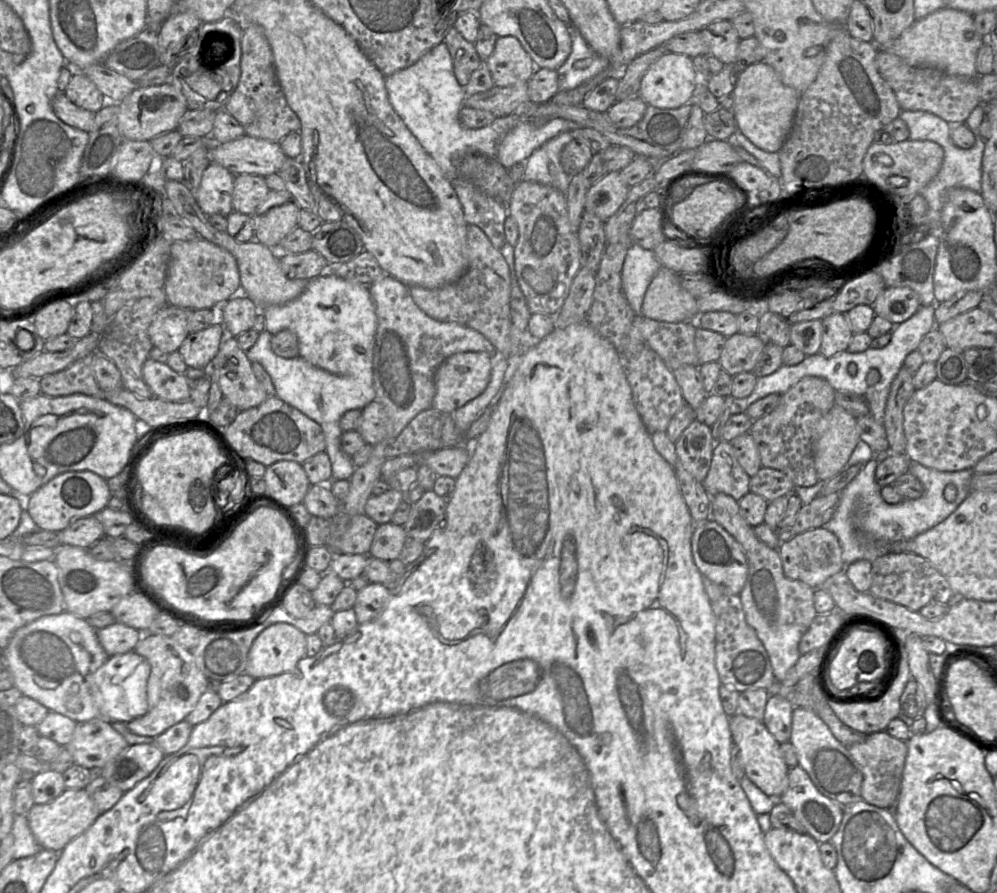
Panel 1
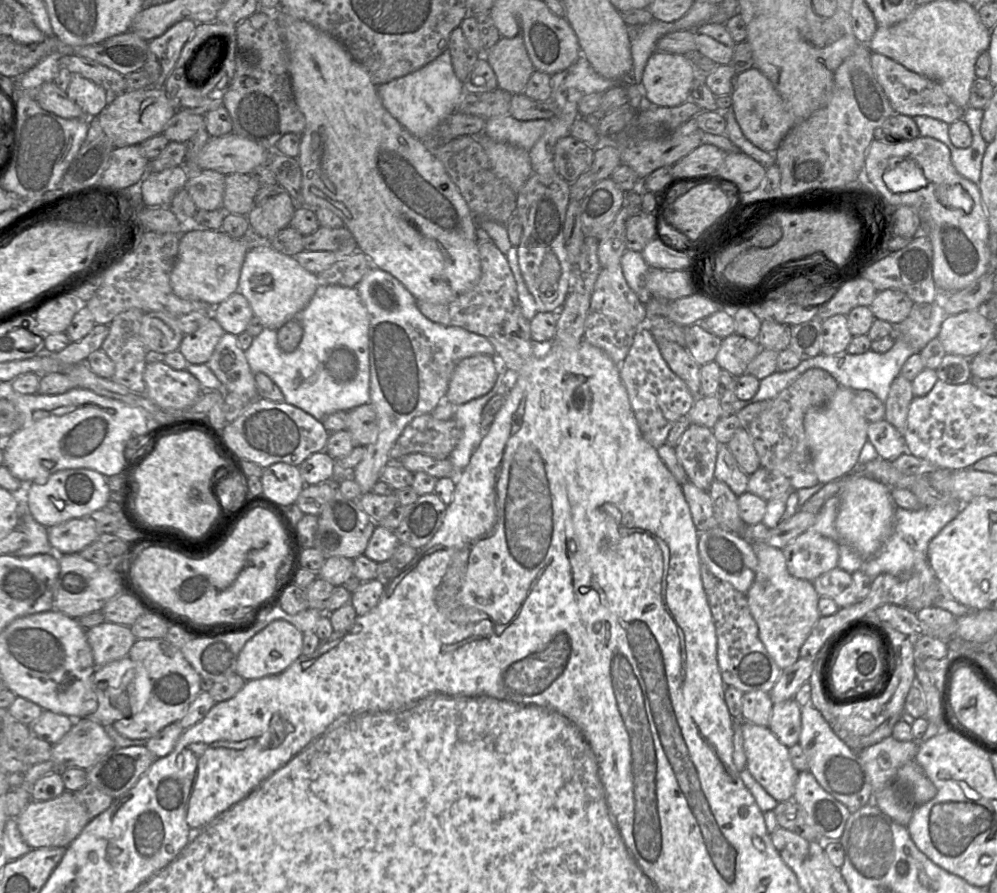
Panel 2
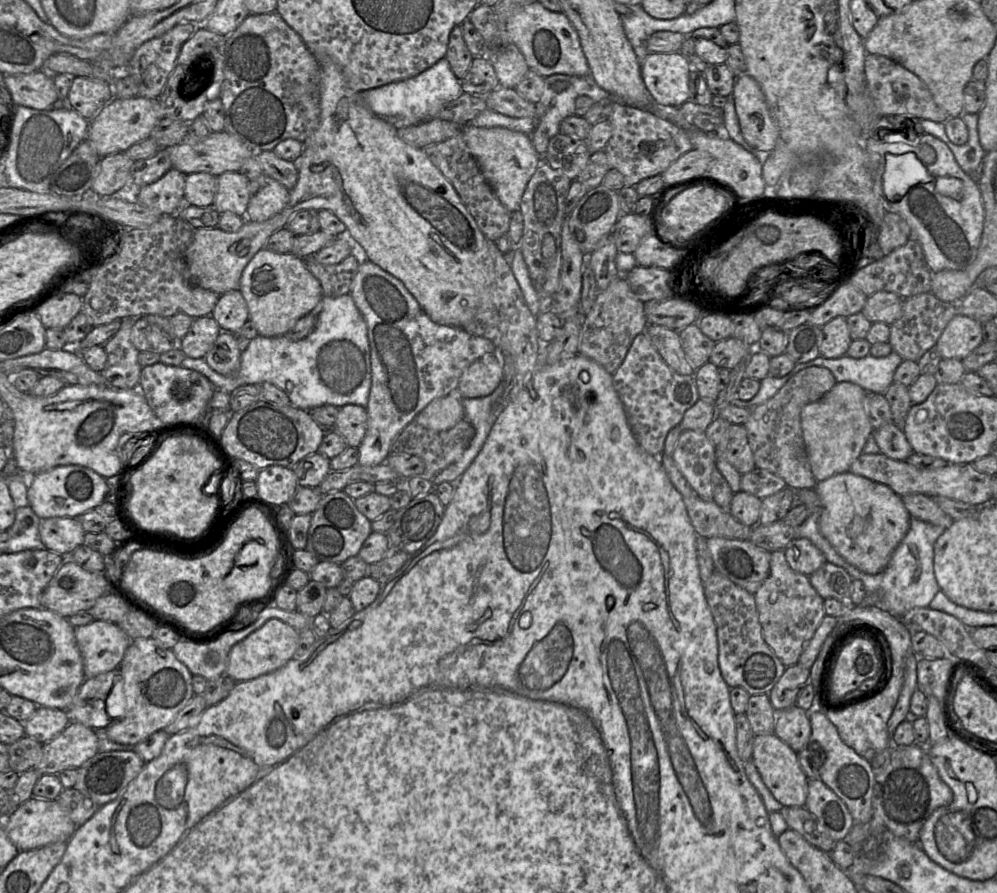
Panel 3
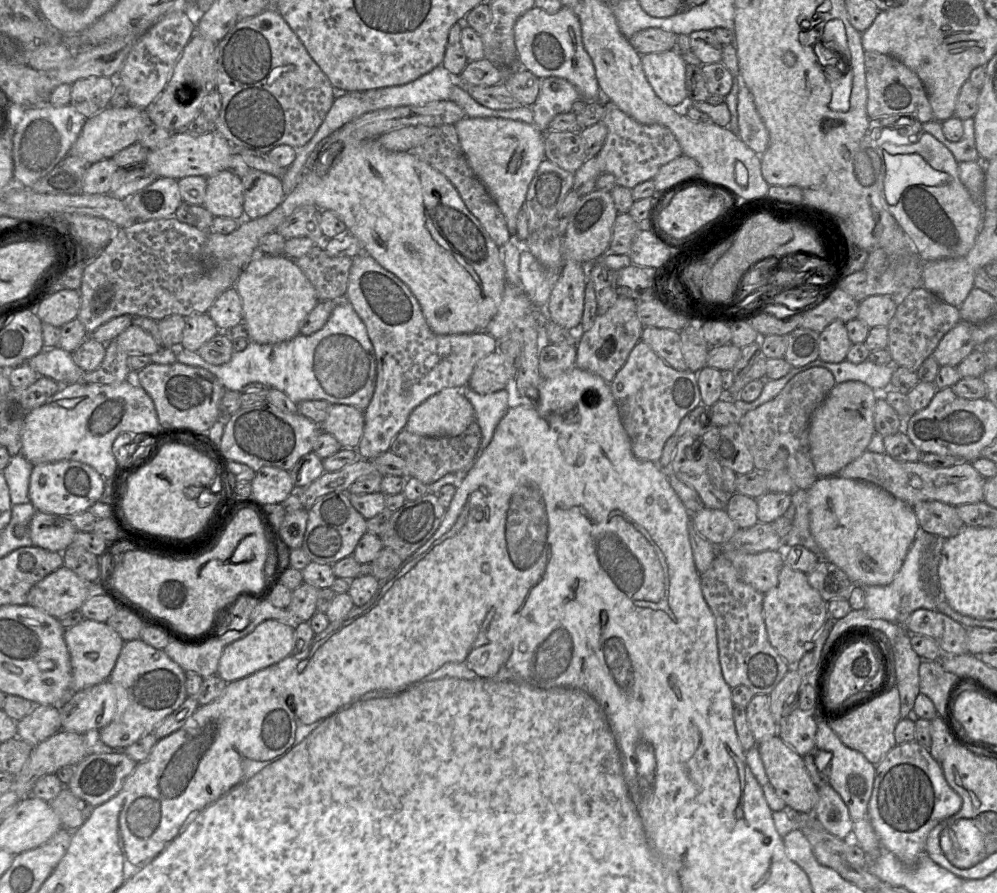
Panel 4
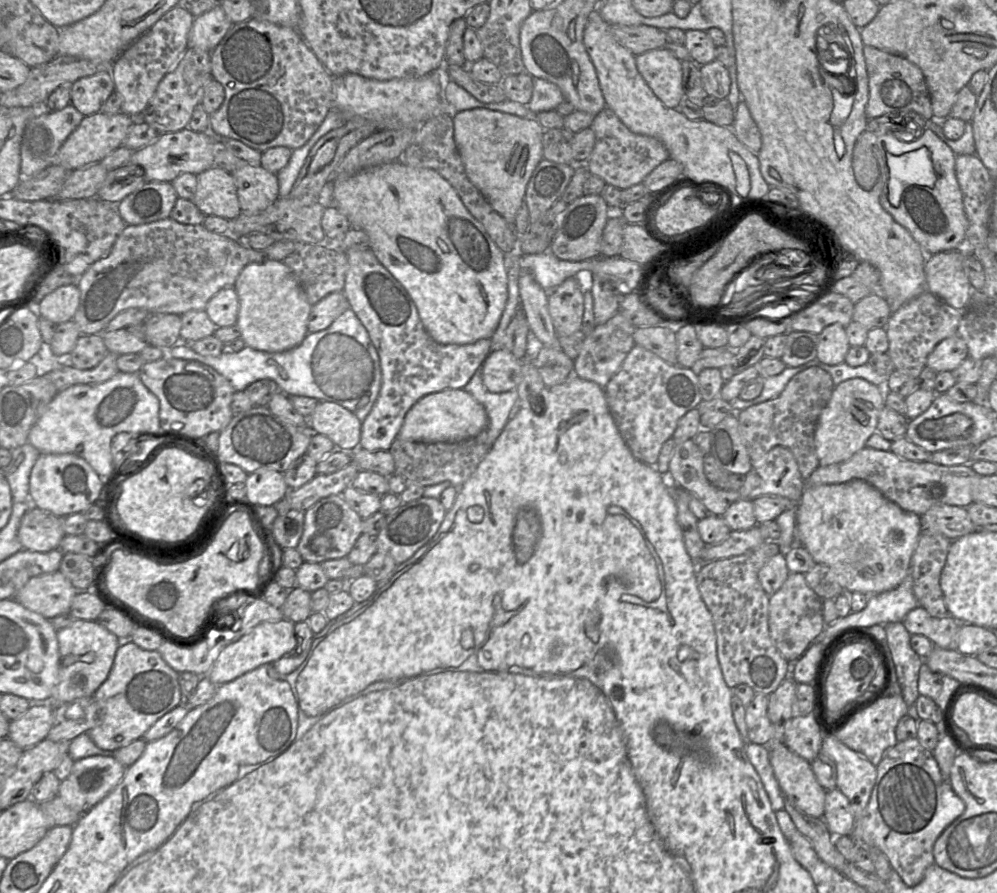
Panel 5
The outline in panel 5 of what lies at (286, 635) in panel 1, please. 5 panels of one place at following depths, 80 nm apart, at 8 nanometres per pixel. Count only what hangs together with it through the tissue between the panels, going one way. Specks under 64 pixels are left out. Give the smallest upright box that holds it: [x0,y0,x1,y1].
[201,618,296,685]

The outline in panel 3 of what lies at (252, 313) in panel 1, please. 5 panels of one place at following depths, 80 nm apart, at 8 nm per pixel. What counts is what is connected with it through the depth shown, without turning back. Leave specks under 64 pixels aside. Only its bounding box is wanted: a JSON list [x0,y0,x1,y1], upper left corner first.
[211,289,249,333]

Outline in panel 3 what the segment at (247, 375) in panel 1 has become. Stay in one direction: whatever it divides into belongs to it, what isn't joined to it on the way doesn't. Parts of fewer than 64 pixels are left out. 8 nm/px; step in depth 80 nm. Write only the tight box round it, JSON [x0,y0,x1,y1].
[205,331,241,376]

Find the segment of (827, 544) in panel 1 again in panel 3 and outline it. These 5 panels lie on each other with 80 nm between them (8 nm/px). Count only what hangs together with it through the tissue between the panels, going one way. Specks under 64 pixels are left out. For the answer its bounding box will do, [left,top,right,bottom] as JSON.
[783,538,827,576]

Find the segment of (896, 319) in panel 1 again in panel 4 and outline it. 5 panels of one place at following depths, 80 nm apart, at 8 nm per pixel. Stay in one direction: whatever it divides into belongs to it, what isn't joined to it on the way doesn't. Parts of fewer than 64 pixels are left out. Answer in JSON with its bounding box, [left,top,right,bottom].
[857,295,898,328]

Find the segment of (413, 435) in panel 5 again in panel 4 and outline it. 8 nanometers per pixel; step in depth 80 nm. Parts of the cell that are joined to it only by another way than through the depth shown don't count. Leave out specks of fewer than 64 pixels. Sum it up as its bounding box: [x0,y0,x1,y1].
[404,388,476,437]

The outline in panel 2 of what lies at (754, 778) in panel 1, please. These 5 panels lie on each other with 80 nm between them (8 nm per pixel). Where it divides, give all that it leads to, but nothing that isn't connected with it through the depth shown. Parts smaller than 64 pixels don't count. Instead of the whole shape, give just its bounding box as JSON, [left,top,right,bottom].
[742,721,798,803]

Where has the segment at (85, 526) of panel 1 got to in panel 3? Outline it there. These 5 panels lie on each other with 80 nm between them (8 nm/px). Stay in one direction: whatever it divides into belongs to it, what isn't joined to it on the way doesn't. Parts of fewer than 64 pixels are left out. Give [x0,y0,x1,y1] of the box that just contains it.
[39,517,86,555]

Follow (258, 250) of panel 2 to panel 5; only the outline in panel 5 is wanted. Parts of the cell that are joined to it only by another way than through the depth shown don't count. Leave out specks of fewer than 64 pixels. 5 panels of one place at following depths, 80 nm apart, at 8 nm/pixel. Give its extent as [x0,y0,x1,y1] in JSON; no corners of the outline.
[234,260,312,352]

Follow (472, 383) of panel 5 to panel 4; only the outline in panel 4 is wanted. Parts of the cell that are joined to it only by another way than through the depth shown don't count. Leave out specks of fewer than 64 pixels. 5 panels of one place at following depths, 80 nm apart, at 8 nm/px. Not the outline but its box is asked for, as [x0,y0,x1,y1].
[462,385,510,453]

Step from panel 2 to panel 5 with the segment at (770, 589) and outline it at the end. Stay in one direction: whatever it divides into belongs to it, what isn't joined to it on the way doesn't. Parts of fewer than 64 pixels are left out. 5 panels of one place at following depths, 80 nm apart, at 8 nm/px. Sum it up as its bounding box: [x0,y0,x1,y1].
[768,572,825,661]

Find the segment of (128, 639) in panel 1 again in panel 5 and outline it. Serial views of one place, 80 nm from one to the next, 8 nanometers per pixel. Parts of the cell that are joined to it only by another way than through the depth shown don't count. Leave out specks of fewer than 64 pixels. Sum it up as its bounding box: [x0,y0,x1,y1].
[50,619,122,706]

